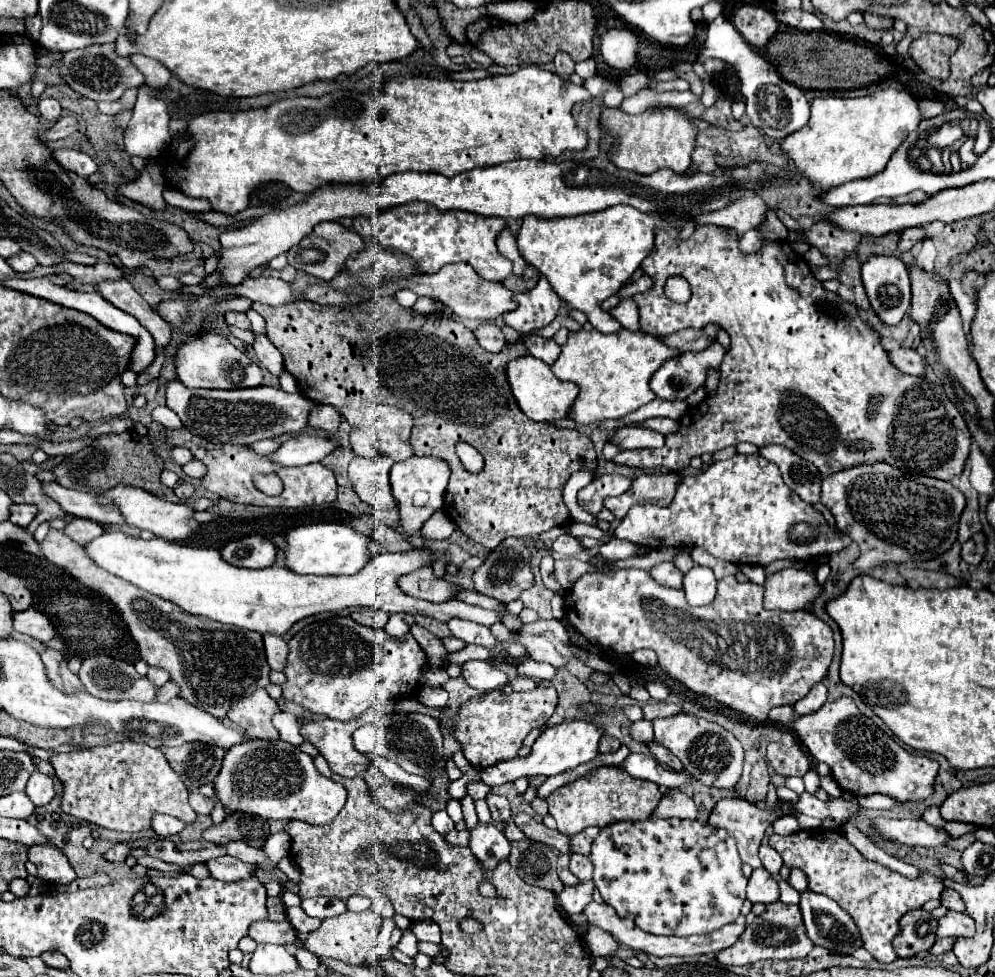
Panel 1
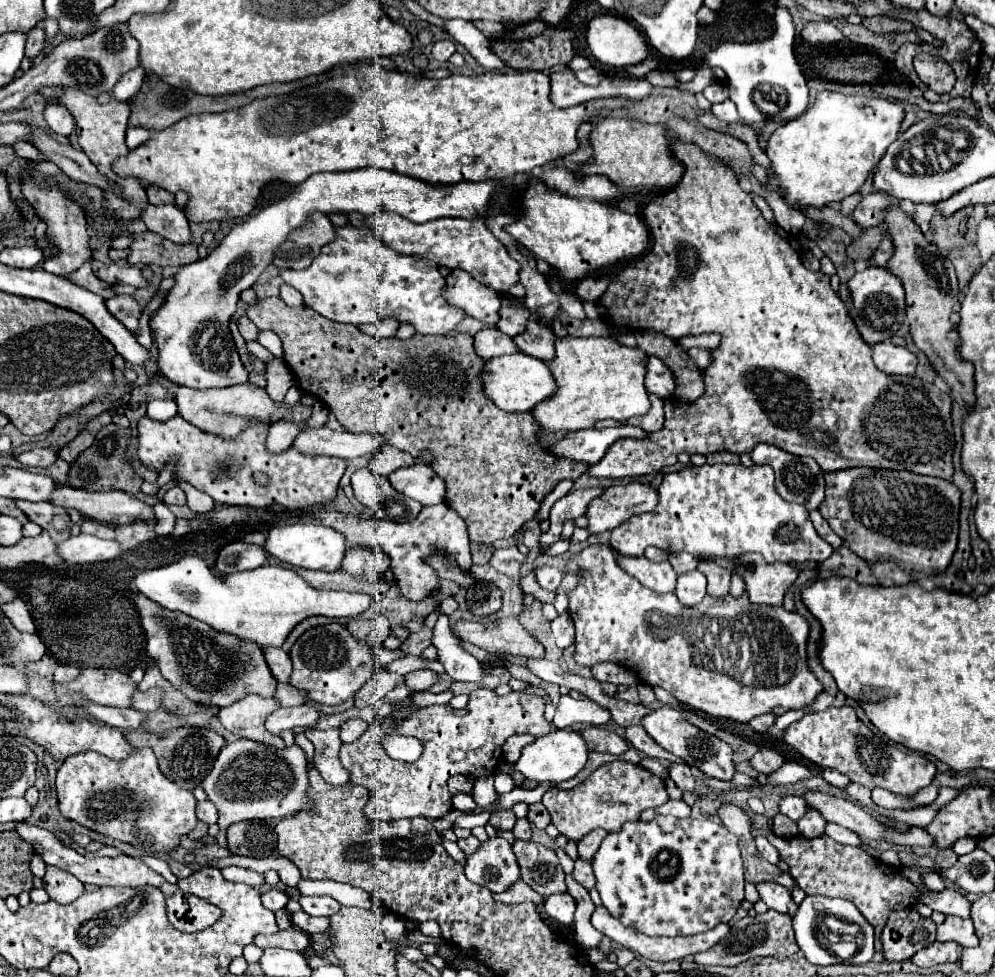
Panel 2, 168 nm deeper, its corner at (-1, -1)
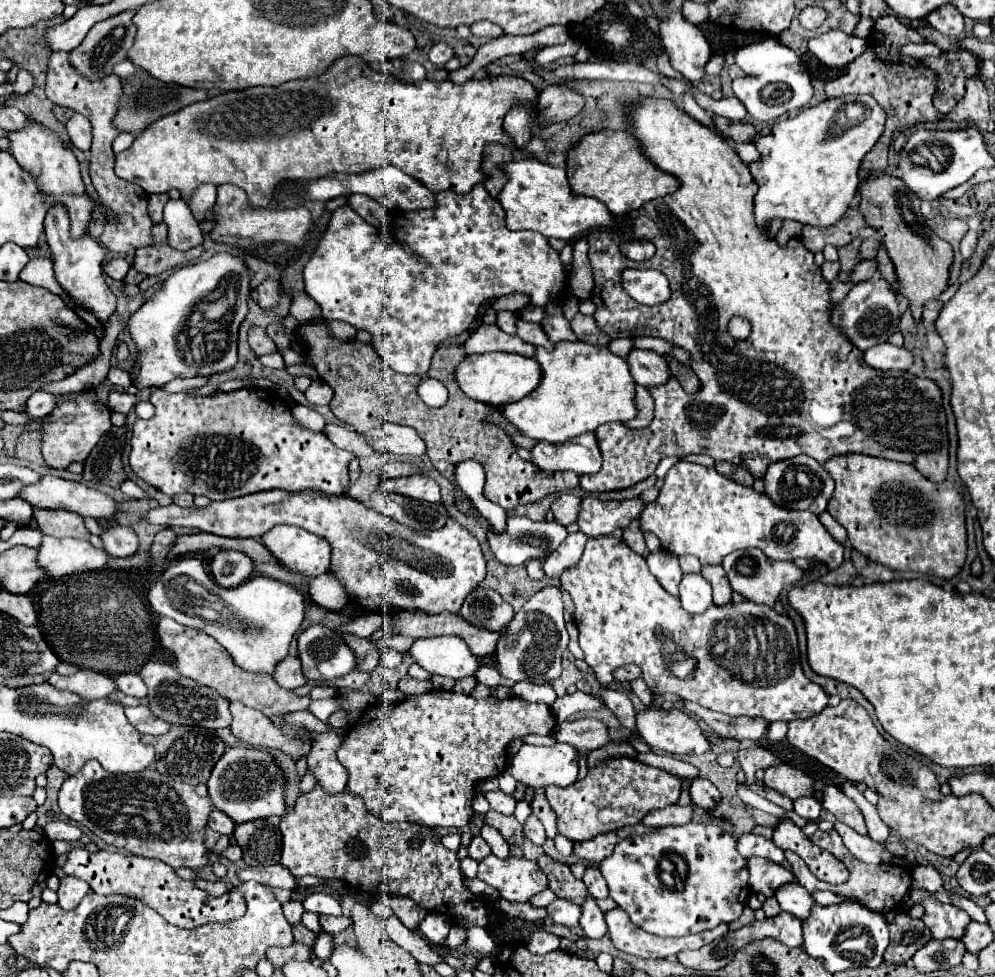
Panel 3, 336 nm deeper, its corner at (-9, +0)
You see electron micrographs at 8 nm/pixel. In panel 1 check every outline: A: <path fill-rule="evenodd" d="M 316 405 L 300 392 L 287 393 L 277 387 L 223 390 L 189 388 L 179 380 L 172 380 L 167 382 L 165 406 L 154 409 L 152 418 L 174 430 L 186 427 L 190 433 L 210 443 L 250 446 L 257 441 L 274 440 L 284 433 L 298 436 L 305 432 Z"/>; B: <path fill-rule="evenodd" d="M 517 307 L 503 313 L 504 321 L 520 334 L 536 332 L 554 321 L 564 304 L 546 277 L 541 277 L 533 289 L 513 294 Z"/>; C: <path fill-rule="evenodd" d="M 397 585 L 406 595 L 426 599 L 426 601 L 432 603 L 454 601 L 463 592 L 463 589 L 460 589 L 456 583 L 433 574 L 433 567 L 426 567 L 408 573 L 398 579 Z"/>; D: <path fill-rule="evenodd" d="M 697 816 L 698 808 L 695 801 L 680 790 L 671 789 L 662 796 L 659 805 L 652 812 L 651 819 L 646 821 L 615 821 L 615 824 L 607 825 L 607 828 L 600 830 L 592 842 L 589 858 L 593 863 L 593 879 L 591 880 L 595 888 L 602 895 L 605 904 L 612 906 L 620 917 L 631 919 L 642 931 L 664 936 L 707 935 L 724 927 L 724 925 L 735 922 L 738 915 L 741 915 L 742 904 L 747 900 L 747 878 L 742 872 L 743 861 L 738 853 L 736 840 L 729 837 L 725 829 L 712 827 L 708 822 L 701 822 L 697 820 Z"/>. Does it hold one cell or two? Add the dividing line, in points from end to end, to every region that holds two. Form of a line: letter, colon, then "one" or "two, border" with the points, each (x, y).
A: two, border (165, 406), (179, 418), (184, 426)
B: one
C: one
D: two, border (652, 818), (676, 817), (696, 820)

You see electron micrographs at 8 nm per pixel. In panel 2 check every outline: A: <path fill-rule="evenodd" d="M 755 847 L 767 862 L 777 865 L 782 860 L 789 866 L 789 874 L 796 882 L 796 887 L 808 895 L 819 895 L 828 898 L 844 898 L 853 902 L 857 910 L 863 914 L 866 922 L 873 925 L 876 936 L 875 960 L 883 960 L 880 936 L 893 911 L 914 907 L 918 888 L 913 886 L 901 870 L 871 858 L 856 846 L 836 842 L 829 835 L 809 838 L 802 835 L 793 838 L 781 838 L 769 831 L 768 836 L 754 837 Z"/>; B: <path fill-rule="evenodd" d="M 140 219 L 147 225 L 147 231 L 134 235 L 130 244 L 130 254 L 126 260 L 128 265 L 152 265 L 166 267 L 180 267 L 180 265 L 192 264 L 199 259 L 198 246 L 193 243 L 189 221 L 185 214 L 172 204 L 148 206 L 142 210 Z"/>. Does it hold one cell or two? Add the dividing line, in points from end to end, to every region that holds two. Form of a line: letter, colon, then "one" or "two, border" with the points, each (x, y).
A: two, border (766, 836), (766, 839), (776, 849), (780, 859)
B: two, border (147, 230), (154, 231), (176, 243), (192, 243)

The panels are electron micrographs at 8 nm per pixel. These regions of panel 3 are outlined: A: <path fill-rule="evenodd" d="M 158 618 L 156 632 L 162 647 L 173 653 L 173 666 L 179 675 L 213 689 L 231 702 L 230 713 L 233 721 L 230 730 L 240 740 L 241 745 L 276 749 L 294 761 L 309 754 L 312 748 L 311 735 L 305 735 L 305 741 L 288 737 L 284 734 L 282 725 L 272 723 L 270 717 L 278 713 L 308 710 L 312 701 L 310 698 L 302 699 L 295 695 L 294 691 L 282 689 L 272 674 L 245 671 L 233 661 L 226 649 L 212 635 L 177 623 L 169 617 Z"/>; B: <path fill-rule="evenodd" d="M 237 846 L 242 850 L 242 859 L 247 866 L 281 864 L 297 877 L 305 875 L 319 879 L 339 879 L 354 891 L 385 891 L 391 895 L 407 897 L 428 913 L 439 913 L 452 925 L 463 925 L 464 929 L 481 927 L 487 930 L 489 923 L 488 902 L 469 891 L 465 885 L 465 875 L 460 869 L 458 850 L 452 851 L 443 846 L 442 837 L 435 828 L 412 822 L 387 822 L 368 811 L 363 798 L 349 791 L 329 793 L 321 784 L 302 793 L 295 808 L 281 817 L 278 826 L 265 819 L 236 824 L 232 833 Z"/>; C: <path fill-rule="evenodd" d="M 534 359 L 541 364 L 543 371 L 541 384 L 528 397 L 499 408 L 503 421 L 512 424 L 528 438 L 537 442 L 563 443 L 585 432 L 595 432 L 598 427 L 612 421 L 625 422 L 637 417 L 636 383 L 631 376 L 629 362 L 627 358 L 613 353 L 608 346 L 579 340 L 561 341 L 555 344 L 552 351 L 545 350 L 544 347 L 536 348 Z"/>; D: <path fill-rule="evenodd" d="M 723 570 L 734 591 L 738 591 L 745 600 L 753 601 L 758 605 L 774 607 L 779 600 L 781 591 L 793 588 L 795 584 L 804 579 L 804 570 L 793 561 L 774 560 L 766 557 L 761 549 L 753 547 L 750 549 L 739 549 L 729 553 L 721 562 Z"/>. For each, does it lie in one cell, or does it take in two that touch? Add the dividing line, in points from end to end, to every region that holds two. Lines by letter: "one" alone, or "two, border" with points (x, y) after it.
A: two, border (231, 702), (238, 701), (246, 706), (258, 708), (269, 717)
B: two, border (278, 826), (281, 835), (280, 863)
C: one
D: one

